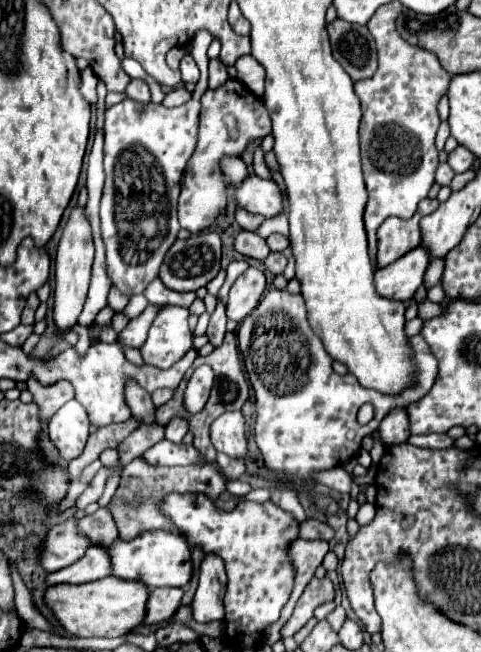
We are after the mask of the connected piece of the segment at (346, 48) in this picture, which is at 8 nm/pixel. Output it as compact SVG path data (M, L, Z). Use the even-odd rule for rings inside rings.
M337 18L333 24L327 24L327 32L329 32L329 40L331 40L333 58L343 66L343 70L353 80L369 78L371 74L375 74L375 70L377 70L377 50L375 50L375 40L371 38L367 26L351 24L351 22Z

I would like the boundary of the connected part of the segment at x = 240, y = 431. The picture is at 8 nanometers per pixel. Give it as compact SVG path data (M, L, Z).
M241 412L221 414L211 424L211 442L217 452L223 452L231 458L243 458L247 454L243 414Z

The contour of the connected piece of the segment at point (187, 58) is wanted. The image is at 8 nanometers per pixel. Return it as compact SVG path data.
M191 54L183 56L183 60L179 64L179 70L181 70L181 78L183 78L185 84L199 80L199 68L197 68L197 64L195 64L195 60L193 60Z

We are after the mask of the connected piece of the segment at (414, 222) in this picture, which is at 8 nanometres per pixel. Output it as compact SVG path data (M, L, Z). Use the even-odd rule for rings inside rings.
M425 198L417 212L413 214L413 218L409 220L401 220L401 218L387 218L381 226L379 226L379 232L377 232L377 238L379 238L379 252L377 252L377 264L379 268L387 266L389 262L395 262L397 258L401 258L403 254L407 254L409 250L413 250L415 246L421 244L421 230L419 230L419 220L425 216L425 214L431 214L433 210L437 210L439 206L439 200L431 200L431 198Z

